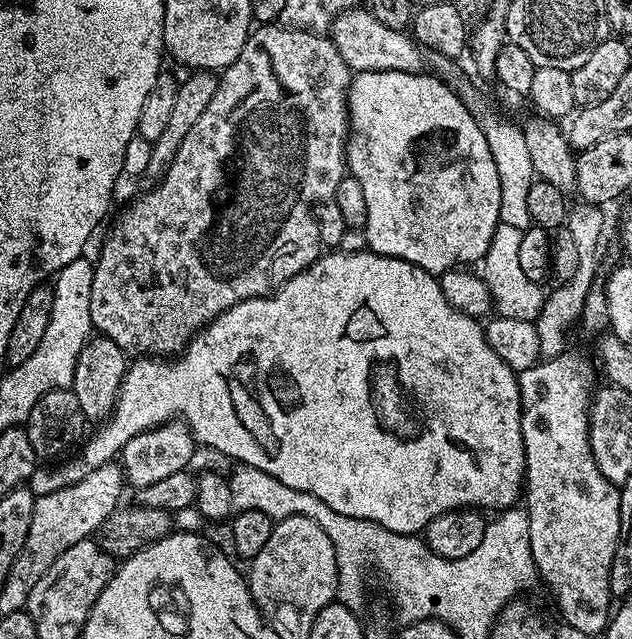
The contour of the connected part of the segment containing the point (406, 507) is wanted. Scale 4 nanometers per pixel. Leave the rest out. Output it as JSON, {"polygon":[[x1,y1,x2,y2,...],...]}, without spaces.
{"polygon":[[338,249,320,254,314,263,294,275,272,295,263,295,260,299,246,299,225,309,225,313,218,315,208,327,199,331,180,354,174,357,136,358,128,366,115,407,100,426,104,427,91,440,88,438,82,444,83,452,76,459,59,463,55,468,47,467,51,465,36,466,25,486,37,497,53,493,57,489,65,489,81,481,85,473,93,473,93,469,112,462,122,452,123,446,133,437,137,437,137,433,145,433,162,423,180,419,190,427,196,444,203,446,204,443,205,446,236,459,236,464,261,469,269,473,269,477,277,477,281,485,289,485,289,489,301,489,301,493,309,493,325,501,329,509,345,513,345,517,380,523,385,529,398,535,419,535,435,517,447,511,484,509,483,507,488,507,491,513,506,511,514,508,518,499,520,502,525,491,527,473,523,434,519,431,519,377,512,367,501,357,497,357,497,353,493,353,493,349,487,344,483,328,484,324,476,316,461,313,453,309,449,301,445,301,445,293,436,276,409,261,394,259,388,255,376,255,370,249,352,255]]}

